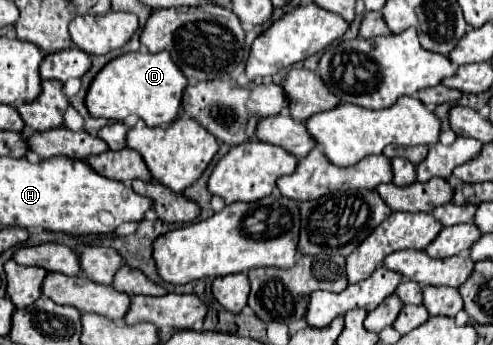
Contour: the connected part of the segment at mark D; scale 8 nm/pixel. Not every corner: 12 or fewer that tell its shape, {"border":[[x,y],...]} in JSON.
{"border":[[166,50],[110,60],[84,102],[92,116],[176,120],[188,80]]}

